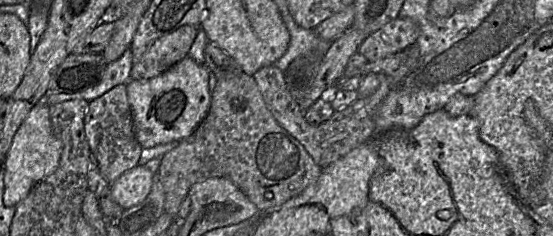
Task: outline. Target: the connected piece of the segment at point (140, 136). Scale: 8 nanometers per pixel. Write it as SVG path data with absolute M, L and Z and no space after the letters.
M190 56L156 77L130 79L127 95L133 114L135 136L142 148L180 141L190 136L209 112L211 94L208 83L208 67L198 64Z

